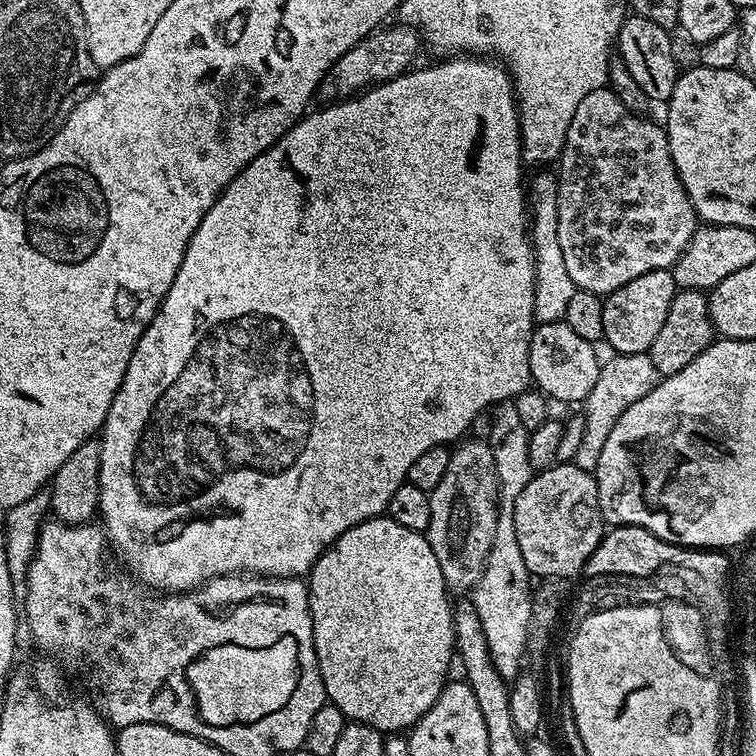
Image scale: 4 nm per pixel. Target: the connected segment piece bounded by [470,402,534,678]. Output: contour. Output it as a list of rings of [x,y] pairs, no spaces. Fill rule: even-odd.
[[[516,403],[497,404],[491,409],[490,415],[492,421],[488,424],[486,439],[492,447],[496,477],[500,483],[500,509],[498,526],[494,530],[494,546],[490,546],[484,573],[476,583],[470,599],[478,610],[478,618],[482,618],[486,646],[498,674],[512,678],[521,671],[520,659],[525,659],[526,656],[533,590],[533,585],[528,584],[530,573],[526,570],[526,562],[522,562],[522,550],[518,546],[518,534],[514,530],[514,502],[518,494],[522,494],[522,490],[526,490],[526,486],[532,481],[534,469],[528,453],[530,433],[518,414]]]

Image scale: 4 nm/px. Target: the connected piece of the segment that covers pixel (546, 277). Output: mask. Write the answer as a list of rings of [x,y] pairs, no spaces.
[[[538,170],[528,182],[528,201],[532,215],[530,235],[533,243],[535,264],[535,321],[549,324],[563,321],[567,304],[576,291],[575,284],[566,273],[566,262],[563,261],[562,246],[558,239],[558,188],[556,175],[550,170]]]

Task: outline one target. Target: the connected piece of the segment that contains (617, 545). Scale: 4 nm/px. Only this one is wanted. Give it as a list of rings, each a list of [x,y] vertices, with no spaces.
[[[633,524],[616,526],[605,535],[594,554],[584,563],[584,572],[589,577],[632,575],[650,576],[662,566],[690,566],[690,570],[698,570],[704,576],[711,577],[714,570],[715,553],[710,550],[697,550],[670,540],[663,540],[650,530],[639,528]]]

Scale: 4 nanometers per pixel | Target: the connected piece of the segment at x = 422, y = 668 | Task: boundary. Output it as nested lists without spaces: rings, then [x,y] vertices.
[[[387,518],[364,520],[358,526],[346,530],[346,534],[338,537],[331,546],[324,549],[310,575],[306,580],[308,586],[308,605],[312,615],[312,637],[316,647],[318,666],[324,683],[324,695],[349,721],[368,724],[385,734],[400,734],[411,729],[434,706],[438,694],[450,679],[448,667],[454,664],[454,645],[456,635],[452,625],[453,605],[448,604],[450,593],[442,578],[442,566],[438,566],[438,558],[434,558],[434,550],[430,550],[430,542],[423,532],[406,530],[406,526],[398,526],[398,522]]]

